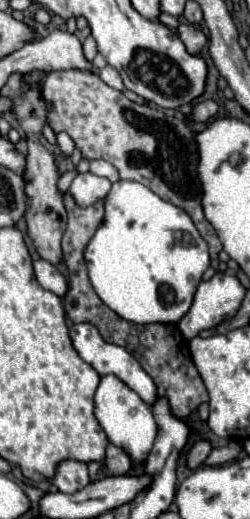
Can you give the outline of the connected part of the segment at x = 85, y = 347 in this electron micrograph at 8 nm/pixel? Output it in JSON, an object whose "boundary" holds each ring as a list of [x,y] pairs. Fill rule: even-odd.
{"boundary":[[[74,324],[70,328],[70,338],[72,338],[72,346],[74,350],[80,354],[82,360],[86,360],[90,366],[94,366],[94,370],[100,374],[100,376],[106,376],[106,374],[114,374],[118,376],[124,384],[128,384],[146,404],[154,404],[156,402],[156,384],[154,380],[142,370],[142,366],[138,364],[138,360],[124,348],[116,346],[116,344],[108,344],[104,342],[104,338],[100,336],[100,332],[92,326],[92,324]]]}

